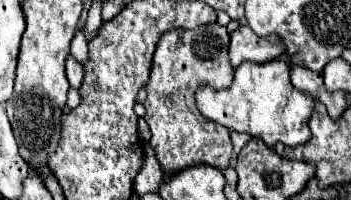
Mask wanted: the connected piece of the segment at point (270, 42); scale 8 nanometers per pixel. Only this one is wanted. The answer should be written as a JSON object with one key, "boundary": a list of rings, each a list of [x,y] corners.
{"boundary":[[[240,25],[230,35],[228,45],[228,57],[230,65],[238,67],[242,61],[254,61],[254,63],[266,63],[272,59],[278,59],[284,53],[284,45],[280,37],[258,37],[248,25]]]}

